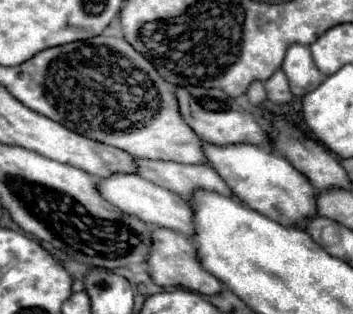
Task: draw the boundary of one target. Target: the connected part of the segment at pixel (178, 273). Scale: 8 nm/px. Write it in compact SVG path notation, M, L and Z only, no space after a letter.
M154 228L152 230L152 248L150 248L150 260L146 260L146 266L150 270L150 278L154 280L154 284L158 286L180 286L192 292L200 292L200 294L218 294L222 290L220 282L206 272L198 258L196 258L196 248L194 244L180 232L168 230L168 228Z

